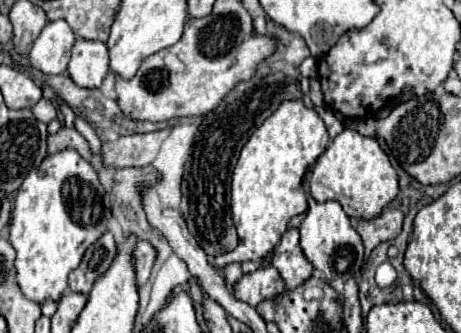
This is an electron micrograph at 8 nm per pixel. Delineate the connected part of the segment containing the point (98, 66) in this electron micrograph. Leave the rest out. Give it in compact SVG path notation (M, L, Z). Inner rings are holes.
M77 40L69 62L69 76L77 86L101 88L109 72L109 54L103 42Z

